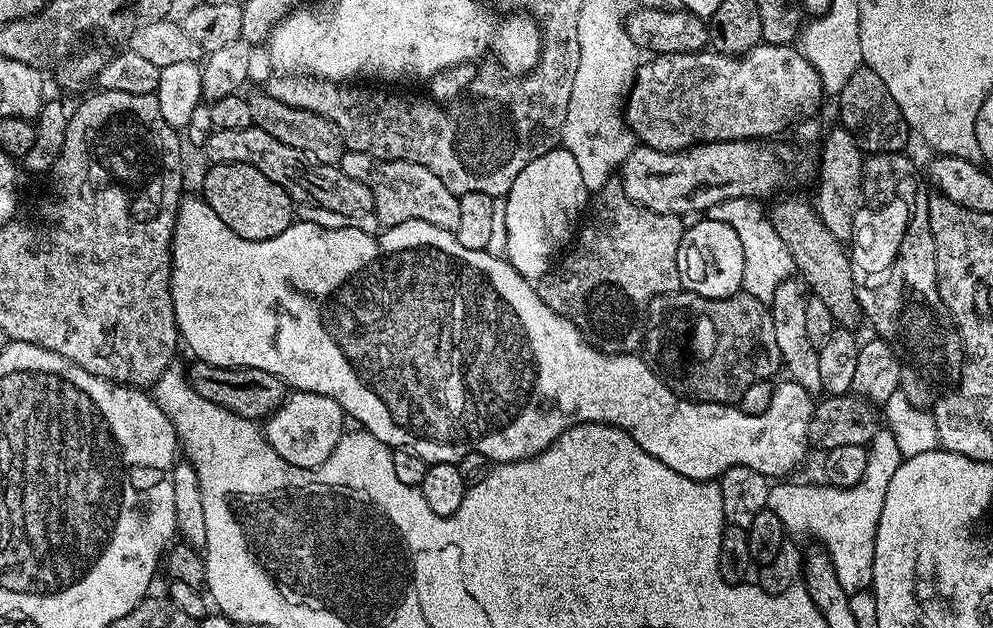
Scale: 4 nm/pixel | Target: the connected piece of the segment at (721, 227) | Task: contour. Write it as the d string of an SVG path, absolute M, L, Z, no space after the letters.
M700 218L696 225L685 227L678 250L680 288L715 300L725 300L743 289L744 255L738 234L726 222Z

